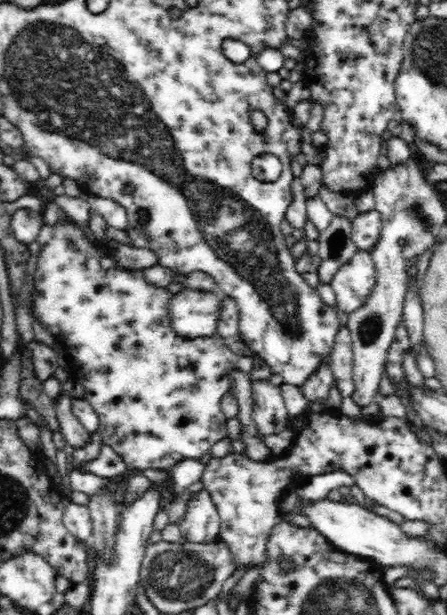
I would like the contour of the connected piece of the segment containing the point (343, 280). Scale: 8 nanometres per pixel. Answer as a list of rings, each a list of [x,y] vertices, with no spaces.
[[[358,250],[347,264],[341,265],[339,270],[333,275],[329,286],[334,291],[337,308],[347,314],[355,312],[361,308],[364,302],[372,294],[372,290],[377,284],[376,265],[373,262],[372,255],[368,251]]]

